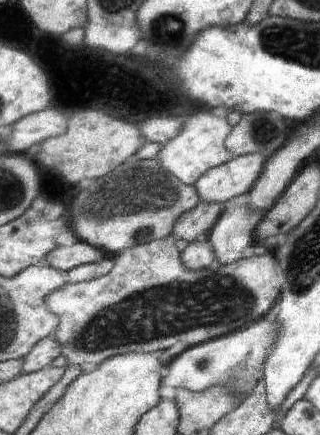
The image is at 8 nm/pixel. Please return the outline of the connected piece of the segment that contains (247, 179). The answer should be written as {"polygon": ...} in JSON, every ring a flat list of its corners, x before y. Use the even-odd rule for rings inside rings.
{"polygon":[[251,154,232,157,230,162,212,168,193,184,200,203,228,205,237,196,242,198,242,193,260,175,262,165,260,154]]}

